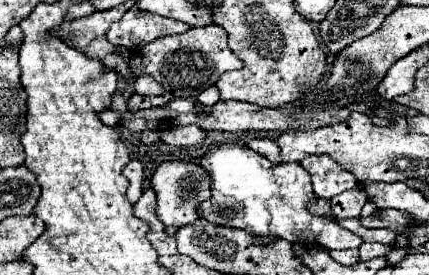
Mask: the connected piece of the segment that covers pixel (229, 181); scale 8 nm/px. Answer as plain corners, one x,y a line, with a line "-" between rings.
225,143
207,151
201,159
201,167
211,179
211,197
197,207
201,219
243,229
251,235
277,235
291,243
317,243
325,249
349,249
363,243
361,237
339,227
329,217
321,219
307,211
307,201
315,197
311,189
309,173
299,163
273,165
265,157
257,155
249,147

